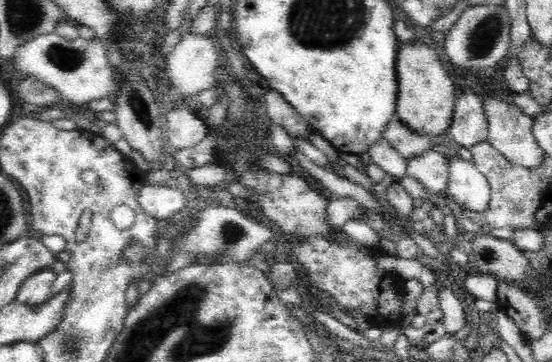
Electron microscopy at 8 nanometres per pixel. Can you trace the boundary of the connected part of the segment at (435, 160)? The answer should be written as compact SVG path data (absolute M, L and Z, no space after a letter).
M428 150L425 154L407 162L407 175L417 178L424 187L444 194L449 182L450 161L437 151Z

